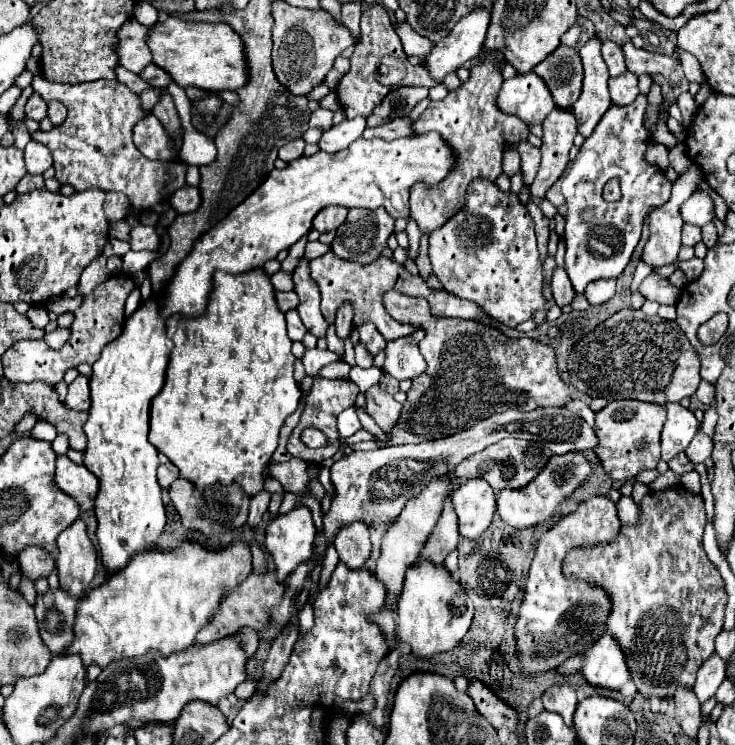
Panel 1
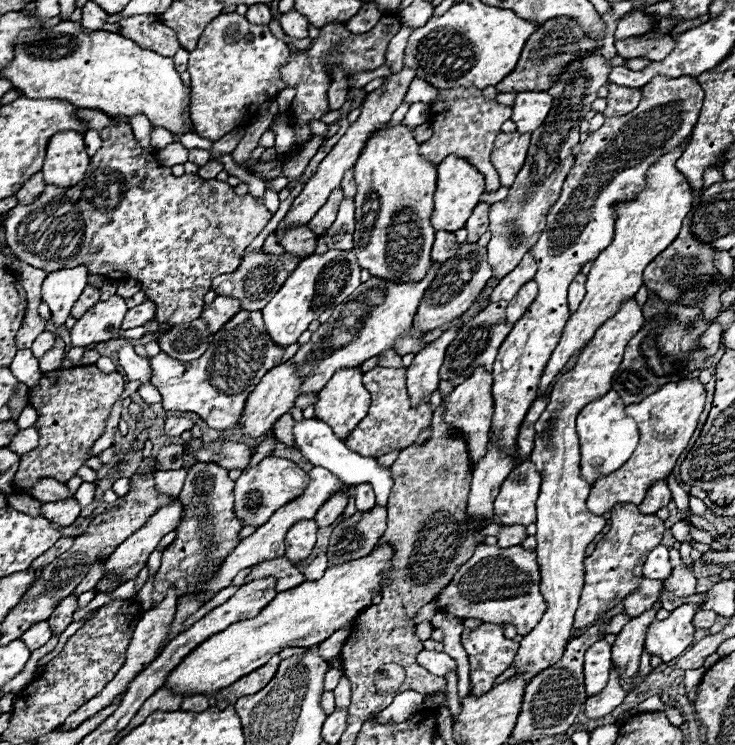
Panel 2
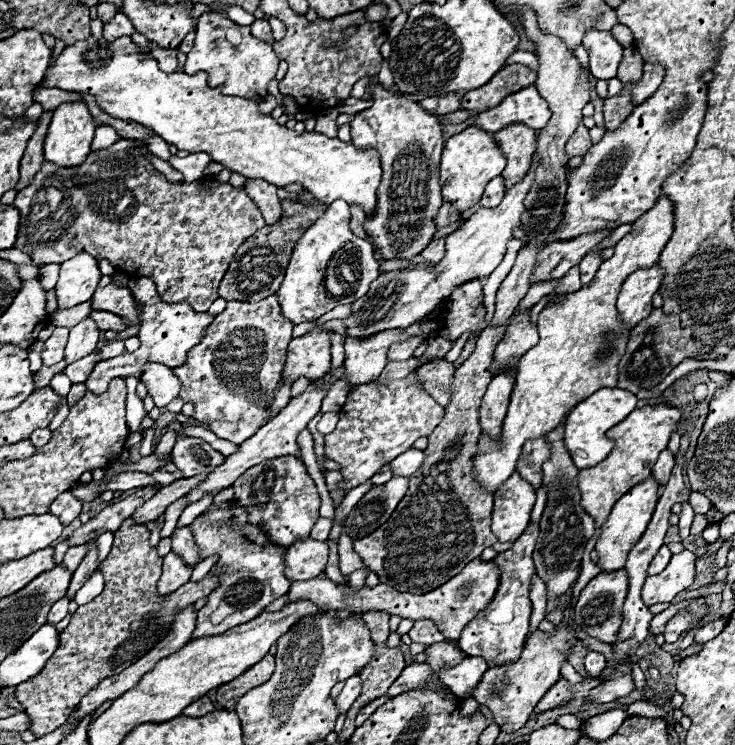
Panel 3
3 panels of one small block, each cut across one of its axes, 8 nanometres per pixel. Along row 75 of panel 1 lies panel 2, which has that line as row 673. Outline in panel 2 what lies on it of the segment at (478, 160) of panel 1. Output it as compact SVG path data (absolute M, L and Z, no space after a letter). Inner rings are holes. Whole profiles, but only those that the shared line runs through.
M480 624L474 630L464 630L462 646L466 648L470 658L470 692L474 696L480 696L492 688L494 678L500 676L514 662L514 656L520 648L518 642L504 636L504 624Z

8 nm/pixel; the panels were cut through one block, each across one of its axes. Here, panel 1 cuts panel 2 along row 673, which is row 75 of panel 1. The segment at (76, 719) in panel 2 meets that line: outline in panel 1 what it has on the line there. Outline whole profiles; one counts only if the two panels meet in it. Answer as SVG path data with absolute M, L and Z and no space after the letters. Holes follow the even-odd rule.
M118 66L118 68L116 68L116 74L118 74L118 82L126 84L126 86L128 86L132 92L136 92L136 94L142 94L144 90L152 88L140 74L128 72L124 66Z

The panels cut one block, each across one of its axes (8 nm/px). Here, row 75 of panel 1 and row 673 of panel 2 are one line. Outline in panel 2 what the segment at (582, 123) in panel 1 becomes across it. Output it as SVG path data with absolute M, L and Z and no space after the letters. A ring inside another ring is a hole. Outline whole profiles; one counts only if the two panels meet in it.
M604 640L594 642L584 656L584 678L586 678L586 694L598 694L608 682L610 670L610 644Z

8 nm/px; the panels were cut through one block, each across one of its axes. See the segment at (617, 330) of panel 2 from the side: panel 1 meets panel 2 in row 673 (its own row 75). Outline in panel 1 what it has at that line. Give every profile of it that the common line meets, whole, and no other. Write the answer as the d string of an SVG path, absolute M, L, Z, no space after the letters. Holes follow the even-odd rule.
M536 72L504 80L498 104L502 112L514 114L526 124L540 124L556 108L552 92Z

